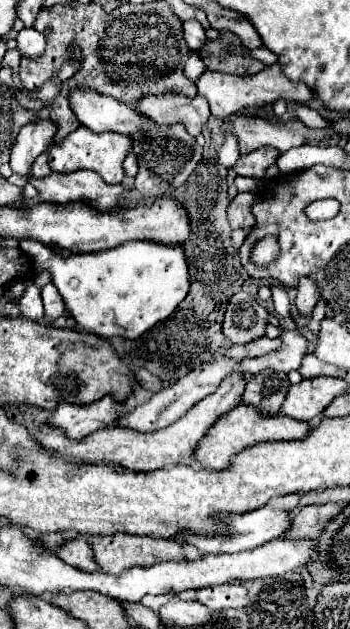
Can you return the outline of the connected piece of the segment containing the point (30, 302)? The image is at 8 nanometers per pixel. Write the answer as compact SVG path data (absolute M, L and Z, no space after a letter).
M29 286L23 294L23 298L17 302L21 318L41 322L43 320L43 304L41 304L41 292L37 286Z

